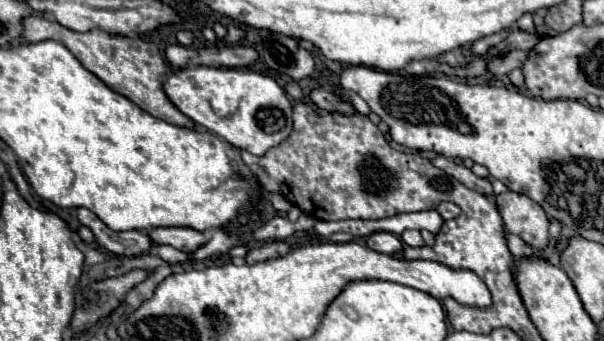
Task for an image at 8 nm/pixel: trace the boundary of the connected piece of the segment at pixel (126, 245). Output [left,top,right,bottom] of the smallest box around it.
[77,208,151,256]

